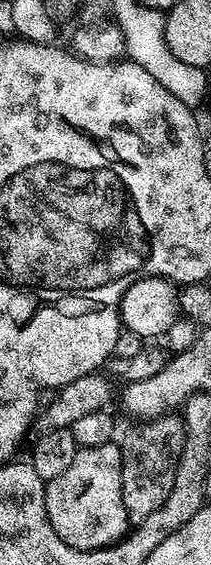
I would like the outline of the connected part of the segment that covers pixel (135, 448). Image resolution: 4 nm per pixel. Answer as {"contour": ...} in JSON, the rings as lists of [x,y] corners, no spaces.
{"contour":[[[167,414],[156,418],[138,422],[133,425],[134,429],[120,440],[122,450],[122,497],[124,498],[124,510],[126,519],[131,525],[138,525],[151,514],[156,514],[160,506],[164,506],[168,494],[172,491],[172,482],[176,482],[176,462],[182,449],[182,438],[184,435],[184,424],[177,415]]]}

